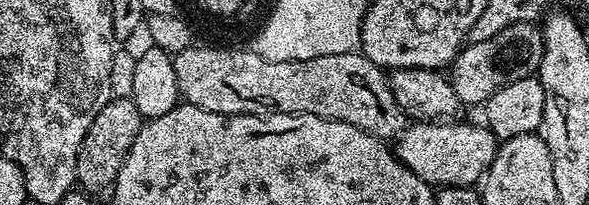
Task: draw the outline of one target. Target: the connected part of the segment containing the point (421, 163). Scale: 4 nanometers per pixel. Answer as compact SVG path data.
M409 123L395 141L397 157L408 169L415 171L419 179L423 179L434 187L454 185L455 187L473 187L489 172L489 165L497 154L498 138L484 124L449 125L453 123Z

